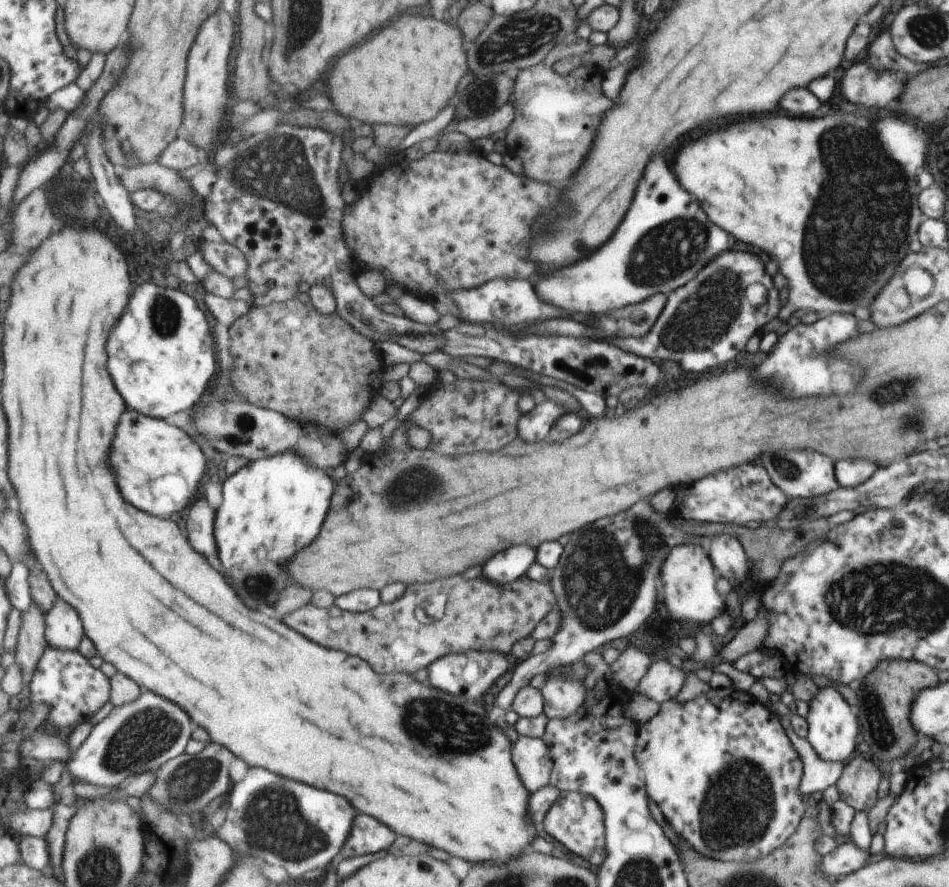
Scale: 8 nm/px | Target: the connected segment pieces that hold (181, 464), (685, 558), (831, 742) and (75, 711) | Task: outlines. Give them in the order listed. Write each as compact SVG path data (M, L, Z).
M127 410L117 426L117 436L111 446L111 468L115 470L121 494L139 510L169 518L181 512L197 498L199 484L205 476L207 460L199 444L183 426L167 424L164 419Z
M689 541L672 546L661 563L660 574L663 604L673 618L681 618L687 622L705 623L725 612L727 608L725 600L715 591L715 581L717 580L715 567L702 546Z
M829 685L816 690L807 704L809 710L804 718L806 720L806 735L804 738L807 739L820 759L845 764L845 760L853 752L855 736L857 736L857 720L851 714L847 702L837 694L835 688L831 688L831 685Z
M51 647L45 649L30 680L31 700L45 702L50 707L47 722L58 727L74 728L87 722L99 708L111 702L112 684L98 668L93 668L81 651L66 651Z

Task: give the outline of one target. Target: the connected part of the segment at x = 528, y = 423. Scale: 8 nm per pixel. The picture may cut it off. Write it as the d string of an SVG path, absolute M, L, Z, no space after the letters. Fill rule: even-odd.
M543 402L533 412L525 414L519 422L519 436L527 442L539 442L545 440L545 436L551 432L553 422L557 422L557 416L563 414L563 408L559 408L555 402Z

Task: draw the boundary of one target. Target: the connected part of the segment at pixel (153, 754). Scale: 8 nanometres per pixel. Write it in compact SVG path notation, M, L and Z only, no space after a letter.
M143 692L133 702L114 707L92 727L68 765L71 784L80 780L116 789L130 776L157 771L169 760L183 754L191 734L193 720L181 706L155 692Z

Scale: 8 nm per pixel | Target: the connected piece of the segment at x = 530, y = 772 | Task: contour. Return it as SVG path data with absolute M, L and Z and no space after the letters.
M519 736L513 744L512 759L531 794L550 784L554 762L543 738Z

